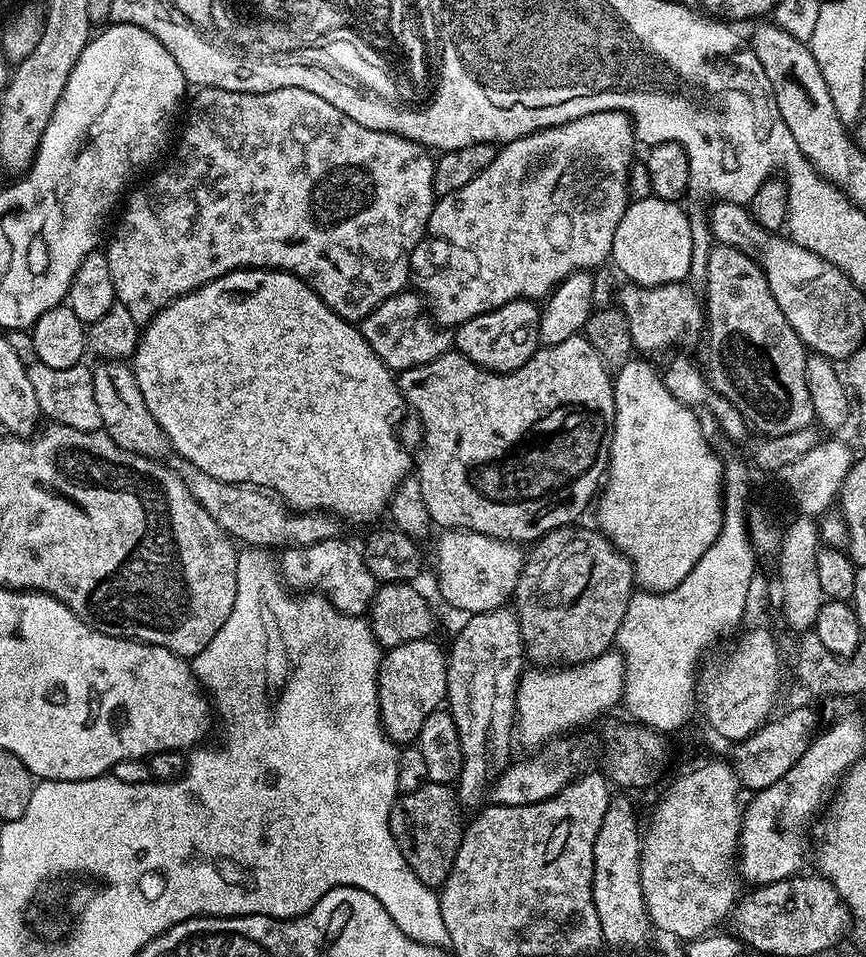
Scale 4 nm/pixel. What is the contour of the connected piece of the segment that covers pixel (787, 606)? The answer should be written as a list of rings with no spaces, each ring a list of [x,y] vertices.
[[[801,514],[796,518],[783,529],[784,537],[780,543],[778,561],[780,560],[780,588],[784,591],[784,620],[796,634],[803,634],[815,625],[818,610],[824,605],[826,597],[822,585],[818,583],[816,556],[820,553],[822,543],[817,521]]]

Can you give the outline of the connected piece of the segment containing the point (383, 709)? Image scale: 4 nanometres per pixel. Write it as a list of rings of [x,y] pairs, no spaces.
[[[435,639],[415,640],[406,642],[397,648],[387,649],[380,661],[378,674],[378,706],[380,707],[380,721],[384,733],[397,746],[411,745],[418,738],[418,734],[425,724],[426,718],[434,714],[445,703],[448,695],[448,657],[445,649],[435,644]]]

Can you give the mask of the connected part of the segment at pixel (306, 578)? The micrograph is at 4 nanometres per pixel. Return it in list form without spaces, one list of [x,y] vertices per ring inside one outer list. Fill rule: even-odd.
[[[344,538],[323,540],[314,546],[305,548],[285,548],[278,556],[278,572],[283,583],[292,590],[315,590],[328,597],[332,605],[351,616],[364,616],[371,609],[372,599],[376,596],[378,582],[364,561],[363,551],[352,544],[347,544]]]

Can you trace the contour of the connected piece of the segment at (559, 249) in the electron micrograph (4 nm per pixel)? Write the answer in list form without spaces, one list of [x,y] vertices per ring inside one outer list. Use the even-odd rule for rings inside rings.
[[[599,112],[598,114],[586,114],[582,118],[574,118],[570,122],[566,122],[565,124],[559,124],[558,126],[554,126],[553,128],[540,128],[534,134],[530,134],[529,136],[523,136],[522,138],[518,138],[517,140],[510,140],[507,144],[503,145],[497,151],[496,157],[494,158],[494,162],[490,162],[490,166],[486,166],[486,170],[482,170],[482,174],[478,174],[474,179],[470,182],[466,182],[466,186],[462,186],[462,190],[458,193],[458,201],[460,200],[460,205],[457,208],[443,208],[440,202],[433,204],[432,213],[430,214],[430,218],[428,219],[428,230],[427,235],[429,237],[433,236],[434,239],[440,240],[440,248],[444,251],[444,256],[448,259],[448,264],[436,264],[433,266],[429,272],[420,272],[415,273],[414,280],[416,280],[420,285],[418,285],[418,291],[421,296],[424,297],[425,305],[429,312],[432,314],[433,320],[436,321],[437,324],[441,326],[459,326],[461,324],[465,324],[470,318],[478,318],[478,314],[486,314],[490,310],[498,310],[498,306],[506,306],[506,302],[514,302],[515,300],[531,300],[533,302],[540,302],[545,299],[552,291],[559,286],[560,283],[566,279],[570,274],[574,274],[575,272],[587,272],[589,270],[596,270],[596,267],[599,266],[600,263],[607,261],[609,257],[612,255],[612,243],[614,242],[614,232],[618,228],[618,222],[622,219],[622,214],[626,213],[628,205],[630,203],[630,197],[628,194],[628,171],[633,166],[634,157],[632,157],[632,147],[637,147],[638,141],[636,139],[635,134],[632,132],[632,118],[624,112]]]

